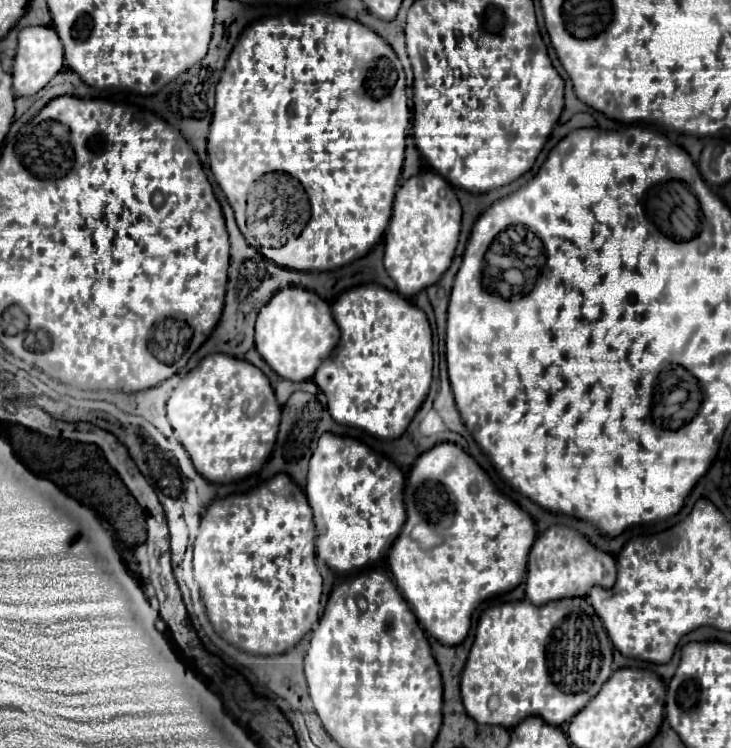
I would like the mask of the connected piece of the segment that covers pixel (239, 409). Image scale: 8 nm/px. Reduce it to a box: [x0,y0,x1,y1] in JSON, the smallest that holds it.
[161,353,281,483]

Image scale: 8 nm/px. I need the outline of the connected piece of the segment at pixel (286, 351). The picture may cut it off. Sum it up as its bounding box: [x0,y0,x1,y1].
[255,287,339,381]

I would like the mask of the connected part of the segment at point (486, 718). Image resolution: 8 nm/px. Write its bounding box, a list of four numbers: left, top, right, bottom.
[461,597,613,729]

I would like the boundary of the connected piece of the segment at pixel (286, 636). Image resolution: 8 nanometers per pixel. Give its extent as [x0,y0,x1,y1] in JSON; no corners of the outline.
[193,473,323,655]

